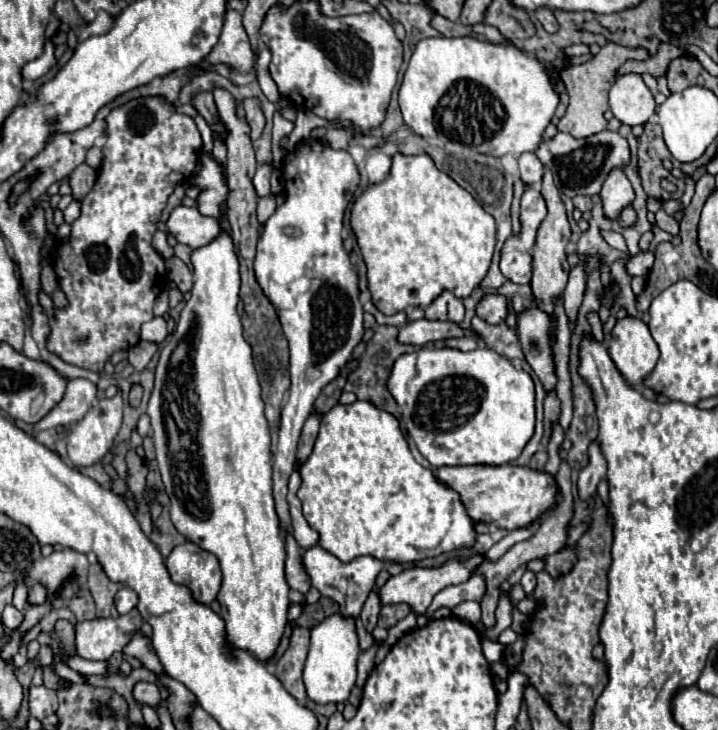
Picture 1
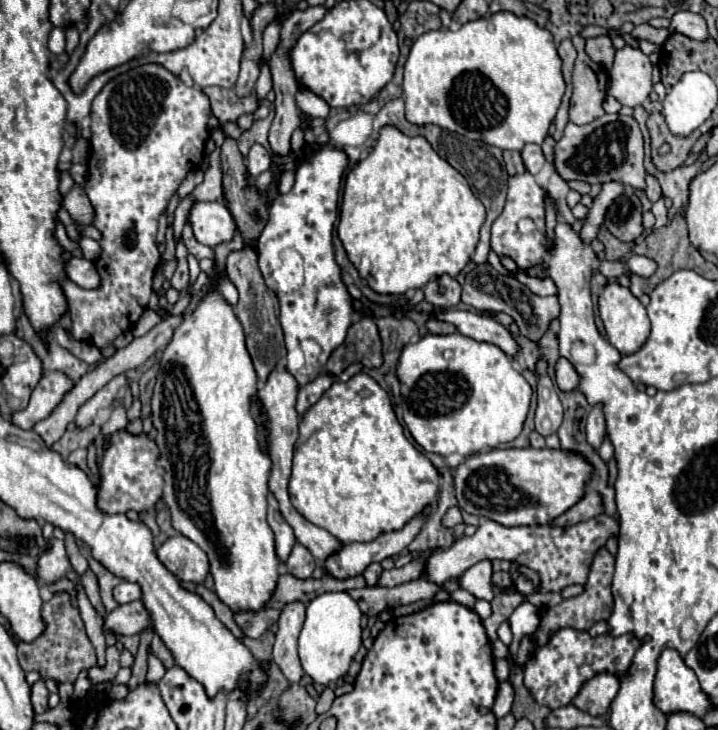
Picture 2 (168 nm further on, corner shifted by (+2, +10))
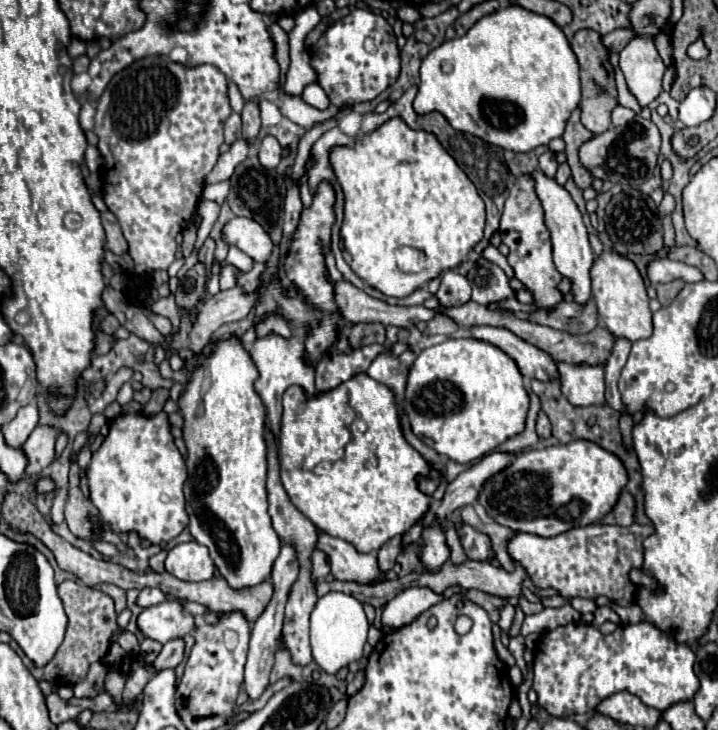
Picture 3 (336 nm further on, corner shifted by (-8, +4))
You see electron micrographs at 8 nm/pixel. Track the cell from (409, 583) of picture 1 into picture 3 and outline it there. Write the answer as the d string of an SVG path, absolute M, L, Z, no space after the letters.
M590 524L584 528L572 528L564 534L558 534L554 538L542 538L536 534L516 534L510 544L508 552L510 556L520 562L526 572L532 576L532 582L538 588L556 588L558 594L566 596L568 600L580 596L580 598L598 598L598 596L608 596L620 606L630 606L636 600L636 584L630 580L630 570L632 568L642 568L642 542L654 534L652 526L642 526L642 524L632 524L632 526L612 526L612 524Z

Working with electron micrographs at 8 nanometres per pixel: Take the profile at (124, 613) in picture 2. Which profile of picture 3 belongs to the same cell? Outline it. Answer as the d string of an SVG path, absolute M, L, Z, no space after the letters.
M166 600L162 604L146 608L138 616L138 628L144 632L144 636L166 644L168 640L190 634L196 624L194 616L184 610L184 604L180 600Z

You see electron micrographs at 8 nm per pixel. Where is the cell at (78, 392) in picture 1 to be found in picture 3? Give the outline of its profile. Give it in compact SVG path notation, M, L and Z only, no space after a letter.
M28 404L22 410L18 410L16 418L2 428L6 446L22 446L30 436L30 432L36 428L36 422L38 422L36 404Z

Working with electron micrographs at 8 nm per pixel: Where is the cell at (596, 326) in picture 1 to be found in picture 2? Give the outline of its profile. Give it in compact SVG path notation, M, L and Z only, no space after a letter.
M514 272L514 276L516 276L522 284L530 288L530 290L534 290L534 294L536 295L550 296L557 294L557 287L555 284L552 284L550 277L540 279L528 276L528 274L524 274L524 272Z

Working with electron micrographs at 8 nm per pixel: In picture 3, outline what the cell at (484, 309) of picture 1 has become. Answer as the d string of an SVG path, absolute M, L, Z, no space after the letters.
M478 258L474 268L468 272L468 282L472 286L472 300L480 304L498 302L502 298L514 296L514 290L508 284L506 274L496 264Z

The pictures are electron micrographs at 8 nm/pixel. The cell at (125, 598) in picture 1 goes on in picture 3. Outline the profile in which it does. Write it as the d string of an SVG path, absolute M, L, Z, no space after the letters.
M144 588L138 596L138 606L154 606L154 604L160 604L166 600L166 594L158 588Z

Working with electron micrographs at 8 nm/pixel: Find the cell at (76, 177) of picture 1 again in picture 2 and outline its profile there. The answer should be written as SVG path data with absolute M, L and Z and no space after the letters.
M74 184L72 190L62 198L62 206L70 212L70 216L82 224L92 224L92 206L82 186Z

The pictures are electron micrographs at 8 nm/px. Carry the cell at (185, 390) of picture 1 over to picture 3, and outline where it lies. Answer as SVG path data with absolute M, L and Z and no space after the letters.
M236 338L226 342L208 344L200 354L188 360L188 366L200 366L184 394L178 398L178 406L184 416L184 442L188 448L188 480L184 484L186 510L190 516L192 536L204 544L210 552L210 558L218 566L220 574L230 582L232 588L256 586L270 578L272 564L280 554L280 538L272 528L268 514L268 496L266 496L266 442L264 442L264 422L266 408L254 390L258 370L250 354L240 346Z

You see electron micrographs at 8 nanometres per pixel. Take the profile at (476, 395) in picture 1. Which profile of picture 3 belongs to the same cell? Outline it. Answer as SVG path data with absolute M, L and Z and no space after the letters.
M476 338L444 342L424 348L410 368L404 410L412 432L438 454L468 464L494 452L504 440L524 430L530 398L516 362Z

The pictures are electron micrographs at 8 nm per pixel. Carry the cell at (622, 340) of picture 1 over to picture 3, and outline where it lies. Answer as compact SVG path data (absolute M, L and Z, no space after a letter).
M604 250L600 256L594 258L594 266L590 268L590 278L592 278L592 298L598 308L598 316L602 318L604 326L618 338L628 338L630 342L648 338L652 330L652 312L648 308L648 294L644 280L636 268L636 264L614 252L614 250Z

